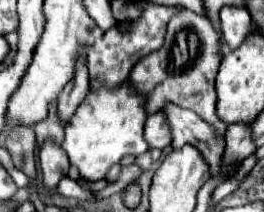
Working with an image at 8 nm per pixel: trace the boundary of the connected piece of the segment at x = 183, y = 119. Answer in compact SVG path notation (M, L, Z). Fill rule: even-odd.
M167 105L165 115L171 123L171 131L173 131L173 149L181 149L183 145L195 145L199 149L199 153L203 155L205 163L209 165L209 173L211 177L217 175L225 175L231 177L235 175L235 171L239 169L241 163L231 163L227 169L223 169L221 161L225 155L225 139L209 125L205 123L195 111L177 107L177 105Z

